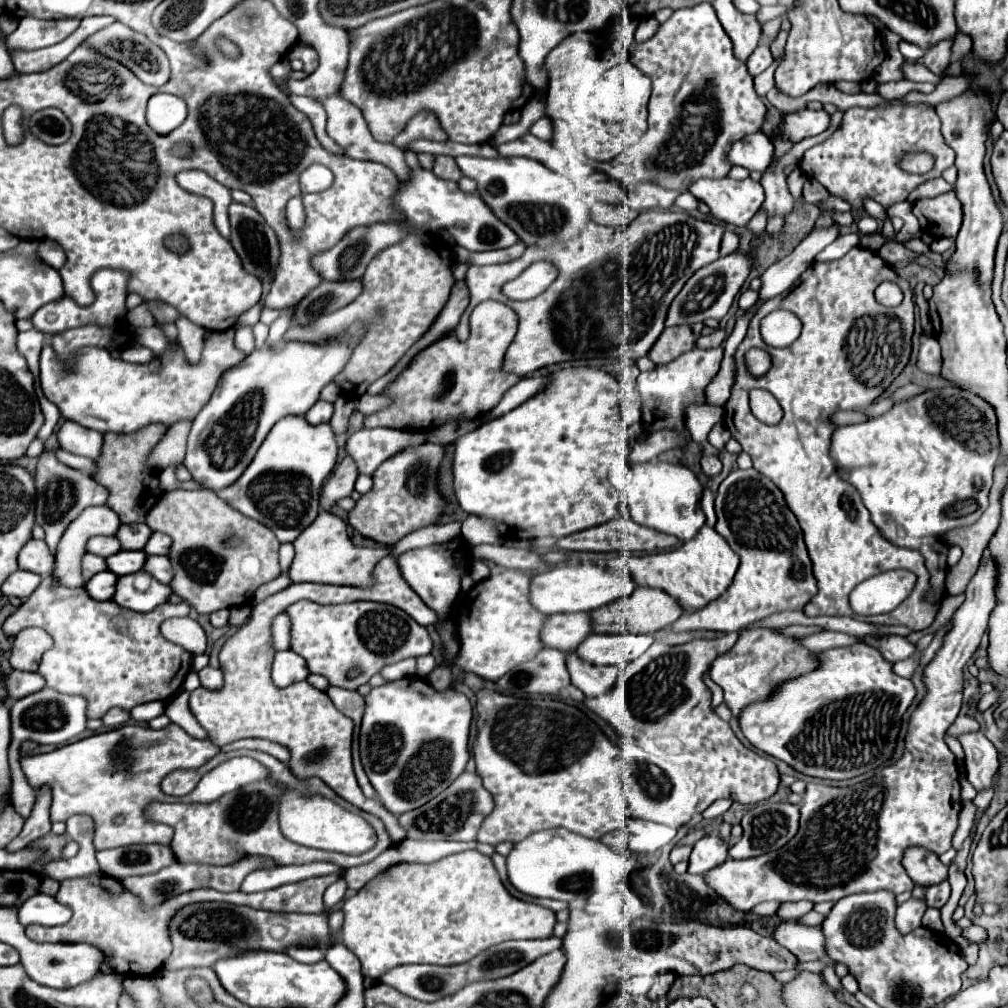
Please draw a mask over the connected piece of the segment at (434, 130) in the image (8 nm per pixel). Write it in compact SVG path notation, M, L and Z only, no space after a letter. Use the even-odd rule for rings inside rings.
M422 111L410 119L410 123L404 127L404 131L394 139L394 145L406 151L406 145L414 139L434 139L434 141L446 141L446 133L442 133L442 127L438 123L438 117L430 111Z

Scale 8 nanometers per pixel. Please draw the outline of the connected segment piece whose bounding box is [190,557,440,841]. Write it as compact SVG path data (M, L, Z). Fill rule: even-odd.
M394 557L380 559L374 577L376 581L372 587L294 583L284 591L254 605L250 613L250 621L238 627L238 631L224 643L220 651L220 669L224 671L224 687L220 691L208 691L204 687L198 687L196 691L190 693L190 709L198 719L198 723L206 729L208 741L214 743L216 747L222 747L230 741L238 741L244 737L260 737L286 745L292 755L288 765L298 777L302 779L312 775L320 777L348 803L384 819L386 831L390 833L392 841L402 841L404 829L398 825L398 817L386 811L386 807L382 807L378 799L366 799L356 781L352 769L352 755L350 755L354 723L332 705L332 701L324 691L318 691L308 681L298 681L280 689L270 679L270 661L274 657L274 647L270 639L272 617L276 617L288 605L300 599L308 599L318 605L340 605L348 601L378 601L378 603L400 607L424 627L440 621L440 615L434 609L426 607L422 599L414 591L410 591L408 583L402 579L398 571Z

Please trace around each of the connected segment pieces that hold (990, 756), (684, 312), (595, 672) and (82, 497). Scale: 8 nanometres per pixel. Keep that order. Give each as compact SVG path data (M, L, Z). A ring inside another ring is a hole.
M964 733L958 737L964 747L966 777L976 791L992 789L992 779L998 771L998 753L994 745L980 733Z
M738 249L726 257L720 257L718 261L702 267L700 271L696 271L688 283L684 285L684 289L678 293L678 297L672 301L668 317L666 317L666 325L692 325L698 321L704 321L708 317L720 319L728 313L734 297L740 293L744 281L748 279L750 271L752 271L752 255L748 255L746 251Z
M568 653L568 673L572 677L572 685L584 691L586 699L594 699L614 687L620 671L612 665L596 667L590 663L582 663L582 659L578 659L574 653Z
M44 449L42 455L38 457L38 465L36 465L36 473L34 473L34 481L36 481L36 523L46 531L46 543L50 547L50 551L54 553L60 537L64 535L66 527L90 505L102 505L108 499L108 491L106 487L102 487L100 483L96 483L92 479L92 475L76 471L64 463L58 461L54 451Z

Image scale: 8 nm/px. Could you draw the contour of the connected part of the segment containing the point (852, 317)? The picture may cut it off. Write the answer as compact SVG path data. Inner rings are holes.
M854 247L844 257L836 259L836 261L812 263L800 275L798 283L794 283L794 287L790 291L786 291L786 295L778 295L774 299L768 299L758 309L754 319L750 321L748 333L746 333L744 341L738 345L738 349L734 353L736 377L734 377L734 385L732 385L732 395L730 395L730 399L724 407L724 411L726 411L724 413L724 423L730 429L732 437L742 445L744 453L748 453L752 457L754 469L758 473L766 475L768 479L772 479L774 485L780 491L784 491L788 507L792 509L792 513L800 521L800 527L804 531L804 541L806 541L810 559L814 563L814 577L818 581L818 593L802 609L804 615L808 615L808 617L848 615L848 617L854 617L854 619L860 619L860 621L866 621L866 623L874 623L874 625L904 625L912 631L920 631L920 629L926 629L934 621L934 615L940 607L940 603L924 603L924 599L922 599L922 595L928 591L928 579L930 579L930 575L924 567L924 557L918 551L894 547L892 543L888 543L886 539L880 537L876 525L870 521L870 513L864 507L858 491L850 483L842 481L836 475L832 459L828 455L830 435L834 431L834 427L828 423L828 417L834 411L840 411L840 409L866 407L876 397L880 397L884 393L884 389L894 381L894 377L898 377L898 373L908 363L912 331L914 331L914 295L912 295L912 289L910 289L908 281L904 281L892 269L892 265L888 265L884 259L880 259L878 253L874 253L870 249ZM882 281L894 281L894 283L900 285L900 289L904 289L904 301L898 307L884 307L874 299L874 289ZM774 309L790 309L802 321L800 337L792 345L782 347L782 349L766 345L762 335L760 335L760 321ZM752 347L764 347L774 357L774 367L760 379L744 377L744 353ZM752 389L766 389L778 399L778 403L784 411L784 417L782 417L780 423L766 425L766 423L758 421L752 415L750 405L748 405L748 395L750 395ZM890 569L908 569L908 571L912 571L918 577L914 591L898 605L896 611L890 611L890 613L884 613L884 615L878 615L878 617L856 615L850 609L850 603L848 603L850 591L858 583L862 583L864 579L874 577L874 575L884 573L884 571L890 571Z

